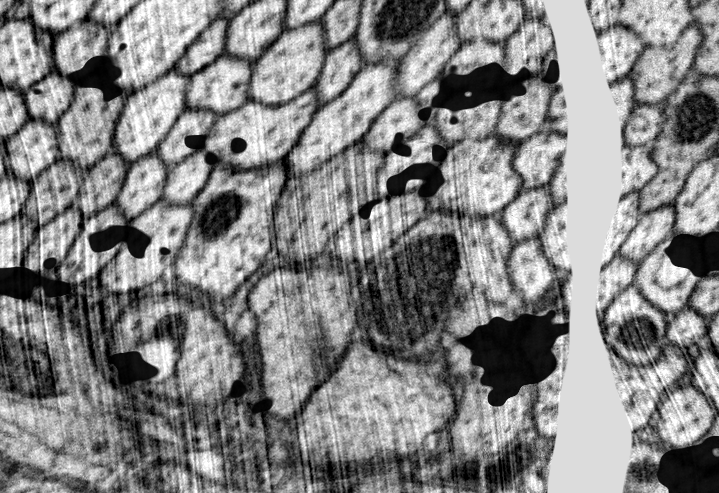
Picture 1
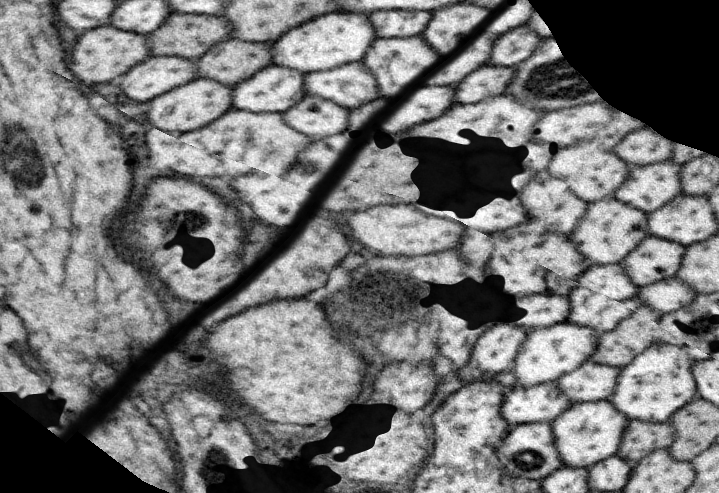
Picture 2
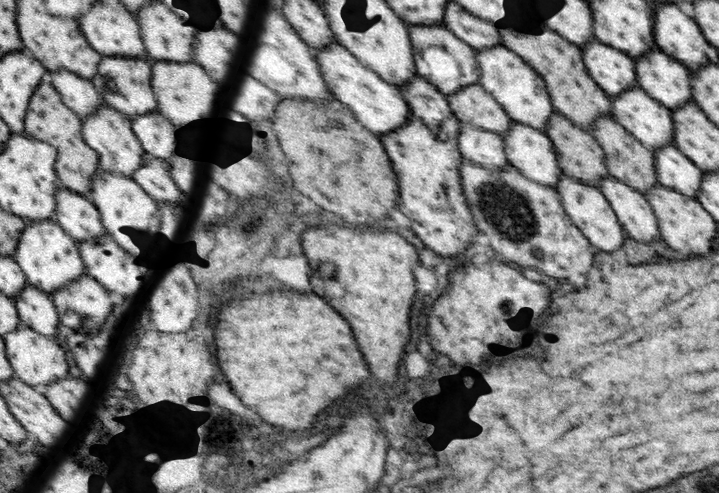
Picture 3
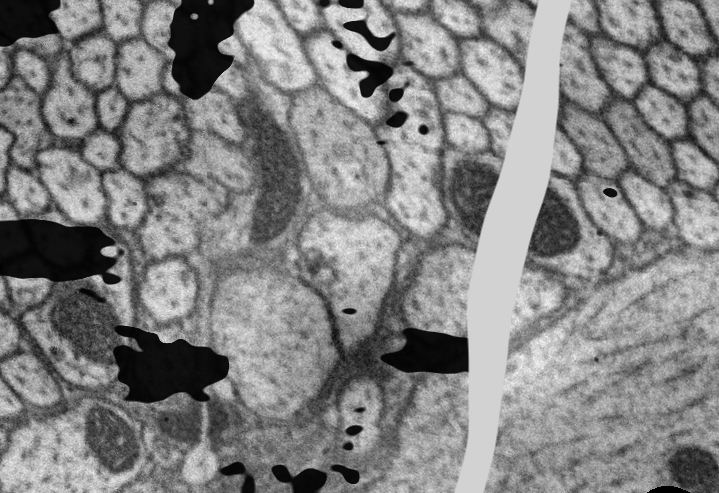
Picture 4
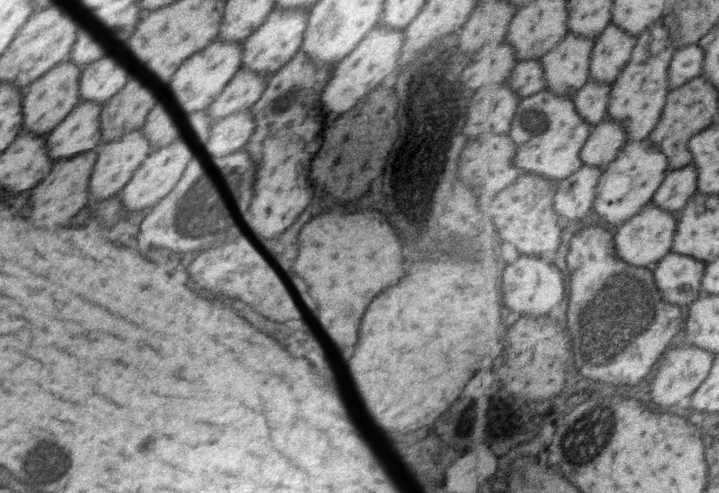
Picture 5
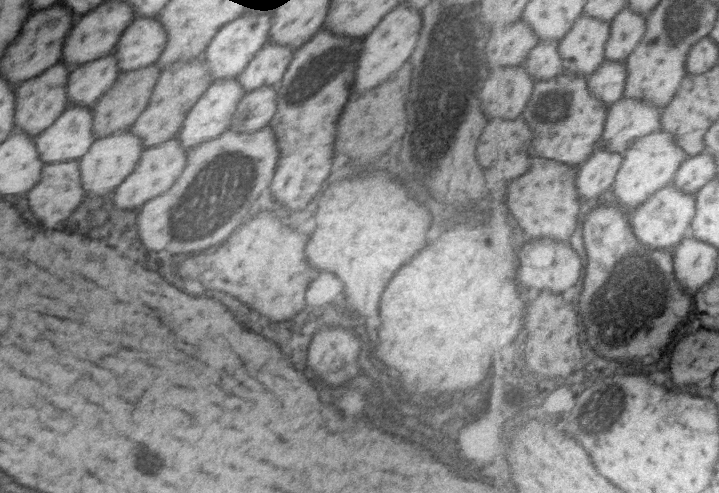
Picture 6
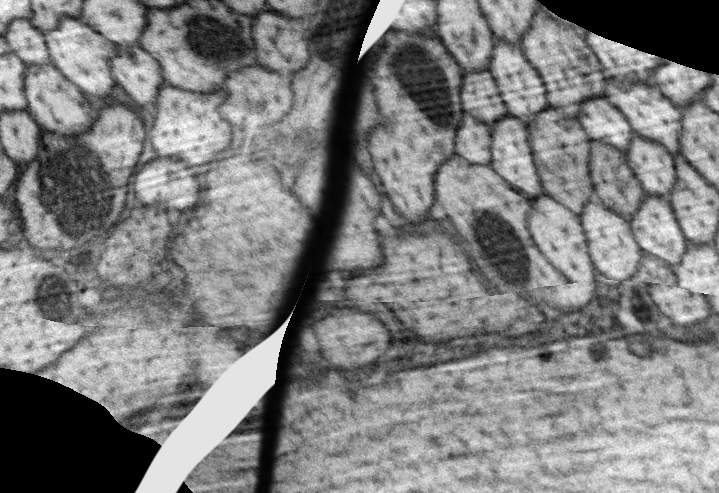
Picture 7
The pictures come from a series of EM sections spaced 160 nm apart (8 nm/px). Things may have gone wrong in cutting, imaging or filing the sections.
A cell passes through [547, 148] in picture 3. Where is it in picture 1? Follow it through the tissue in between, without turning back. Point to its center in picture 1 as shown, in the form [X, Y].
[143, 183]

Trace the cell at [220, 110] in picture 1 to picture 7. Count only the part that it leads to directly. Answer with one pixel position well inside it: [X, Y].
[464, 27]

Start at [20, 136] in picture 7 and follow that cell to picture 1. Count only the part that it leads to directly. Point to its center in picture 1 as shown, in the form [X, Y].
[634, 328]

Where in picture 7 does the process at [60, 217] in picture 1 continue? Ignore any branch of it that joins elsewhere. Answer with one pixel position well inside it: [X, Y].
[614, 251]

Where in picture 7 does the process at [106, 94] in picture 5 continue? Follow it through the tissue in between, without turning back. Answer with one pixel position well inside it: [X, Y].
[655, 166]

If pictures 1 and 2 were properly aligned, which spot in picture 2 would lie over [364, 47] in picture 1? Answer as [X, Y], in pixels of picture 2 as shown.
[494, 89]

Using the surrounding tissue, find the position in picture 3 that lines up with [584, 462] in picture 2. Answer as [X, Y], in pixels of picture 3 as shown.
[48, 295]

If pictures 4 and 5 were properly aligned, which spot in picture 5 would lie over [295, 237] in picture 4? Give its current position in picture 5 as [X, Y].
[398, 250]

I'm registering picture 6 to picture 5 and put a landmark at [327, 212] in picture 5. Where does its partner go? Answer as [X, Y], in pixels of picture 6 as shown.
[337, 204]

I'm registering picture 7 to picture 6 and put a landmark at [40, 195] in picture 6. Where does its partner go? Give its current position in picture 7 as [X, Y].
[701, 312]

